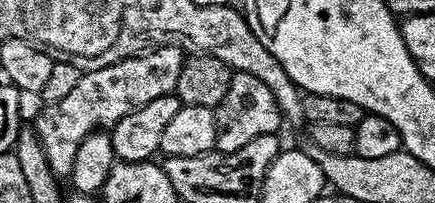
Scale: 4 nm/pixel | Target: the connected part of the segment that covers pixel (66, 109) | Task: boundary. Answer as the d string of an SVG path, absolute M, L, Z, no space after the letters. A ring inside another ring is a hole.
M172 46L151 48L139 56L123 58L111 66L103 66L99 70L81 73L79 82L59 102L45 104L37 116L35 131L43 146L43 154L47 154L47 166L58 178L68 178L71 166L75 166L75 150L79 150L79 142L92 132L112 129L131 110L139 110L139 106L147 106L155 98L172 96L177 91L179 70L183 70L186 53Z

